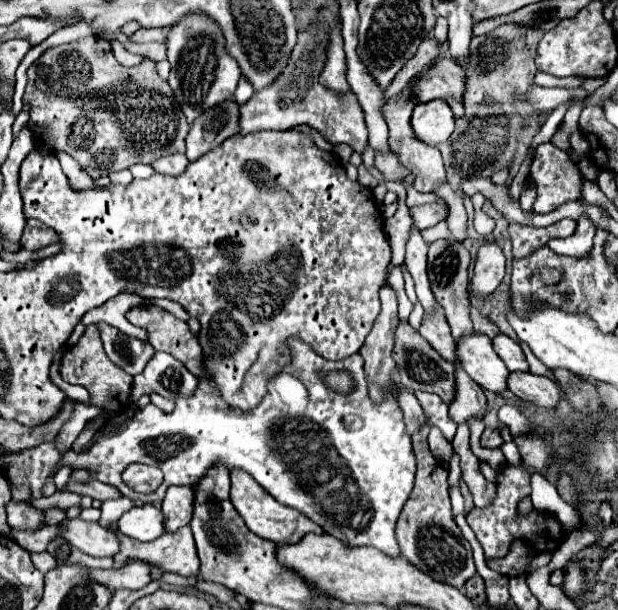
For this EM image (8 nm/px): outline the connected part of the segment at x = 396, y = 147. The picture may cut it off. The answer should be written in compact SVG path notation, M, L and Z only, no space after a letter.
M407 86L399 96L395 96L393 100L389 100L389 102L381 108L381 112L383 112L383 118L385 118L387 126L389 126L389 146L391 146L391 150L397 152L401 164L405 164L405 166L411 170L411 174L417 176L415 188L421 190L421 192L431 192L437 184L441 184L441 180L445 182L445 168L443 168L443 160L441 160L439 150L437 150L435 146L429 146L429 144L417 140L413 128L409 126L413 108L415 108L417 104L419 104L419 102L415 100L411 86Z

